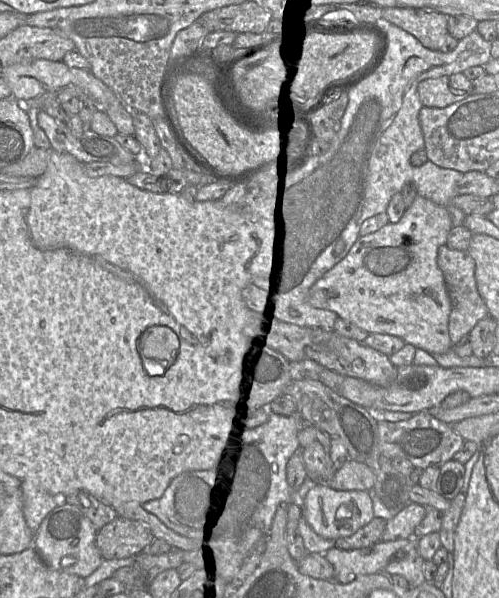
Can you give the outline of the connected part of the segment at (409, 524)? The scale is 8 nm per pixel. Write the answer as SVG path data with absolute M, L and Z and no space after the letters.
M412 502L387 521L382 540L394 541L415 538L415 528L422 522L425 515L426 508Z

